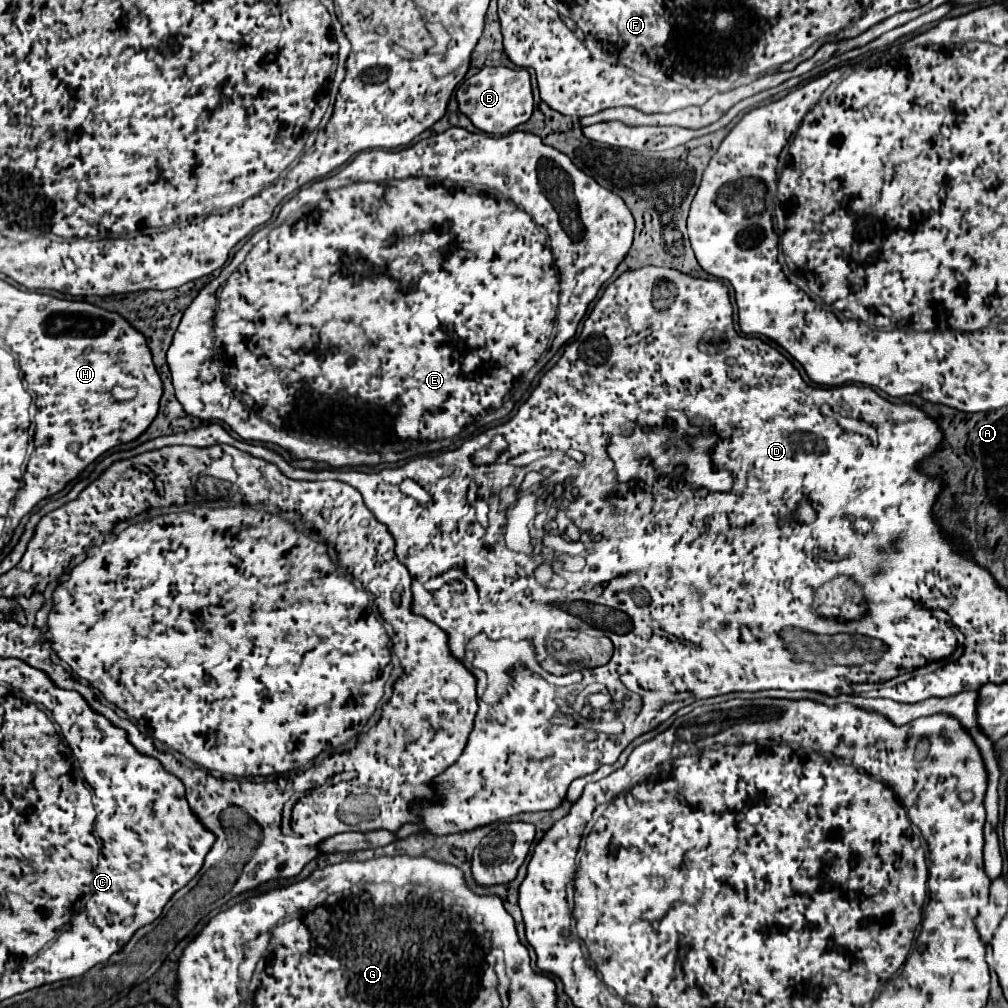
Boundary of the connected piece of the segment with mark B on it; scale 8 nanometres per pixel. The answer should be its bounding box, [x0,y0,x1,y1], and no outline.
[457,68,533,136]

